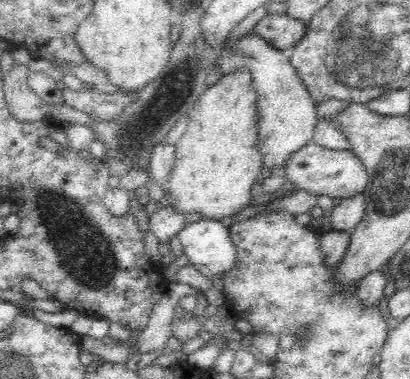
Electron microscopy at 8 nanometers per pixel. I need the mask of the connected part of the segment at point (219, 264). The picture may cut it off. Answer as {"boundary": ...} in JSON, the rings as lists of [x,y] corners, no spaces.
{"boundary":[[[200,217],[198,221],[184,226],[177,233],[177,237],[189,263],[208,279],[221,278],[229,269],[232,269],[233,263],[236,261],[236,250],[224,221]]]}

